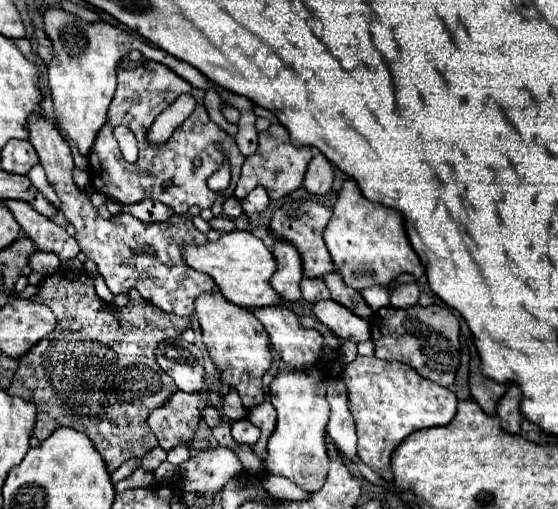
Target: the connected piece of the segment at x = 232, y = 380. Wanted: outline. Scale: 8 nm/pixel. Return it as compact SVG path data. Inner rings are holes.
M221 293L201 295L195 301L195 315L201 325L203 343L209 349L209 355L221 373L221 395L227 395L229 389L237 389L243 407L253 409L255 405L263 403L263 376L271 367L271 351L269 351L269 337L255 319L255 315L243 307L231 305Z

